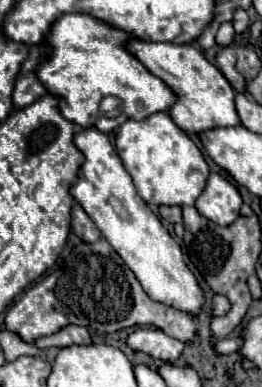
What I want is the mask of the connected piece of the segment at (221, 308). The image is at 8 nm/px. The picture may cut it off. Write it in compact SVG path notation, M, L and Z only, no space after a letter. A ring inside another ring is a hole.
M215 296L213 298L213 314L215 316L223 316L231 310L231 302L225 296Z

